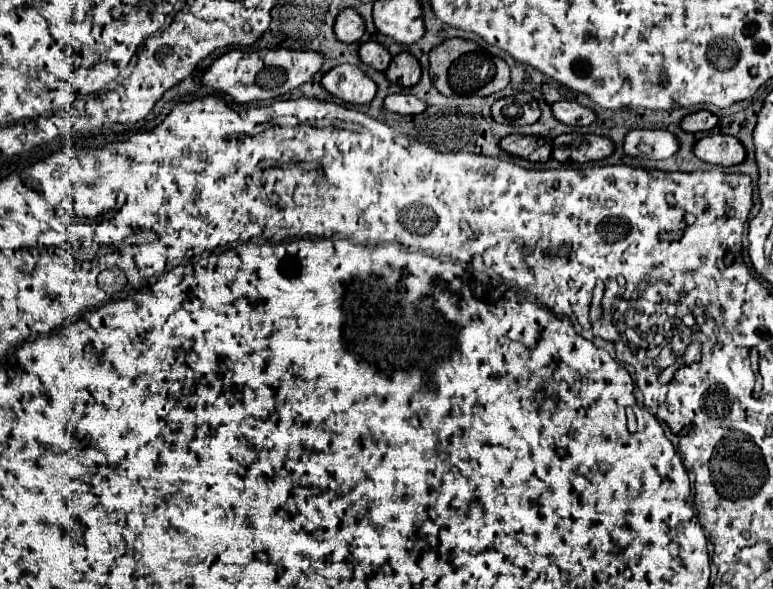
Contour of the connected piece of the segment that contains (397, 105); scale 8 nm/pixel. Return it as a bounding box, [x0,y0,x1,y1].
[384,93,426,115]

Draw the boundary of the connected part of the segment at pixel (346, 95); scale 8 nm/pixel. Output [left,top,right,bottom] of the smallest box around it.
[322,65,378,105]

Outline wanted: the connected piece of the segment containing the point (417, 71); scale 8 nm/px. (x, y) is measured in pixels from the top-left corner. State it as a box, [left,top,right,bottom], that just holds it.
[386,53,422,87]

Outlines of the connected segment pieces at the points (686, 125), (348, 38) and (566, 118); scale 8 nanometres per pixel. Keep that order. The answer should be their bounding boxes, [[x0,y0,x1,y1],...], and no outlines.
[[682,111,718,133],[334,9,364,43],[552,101,596,125]]

